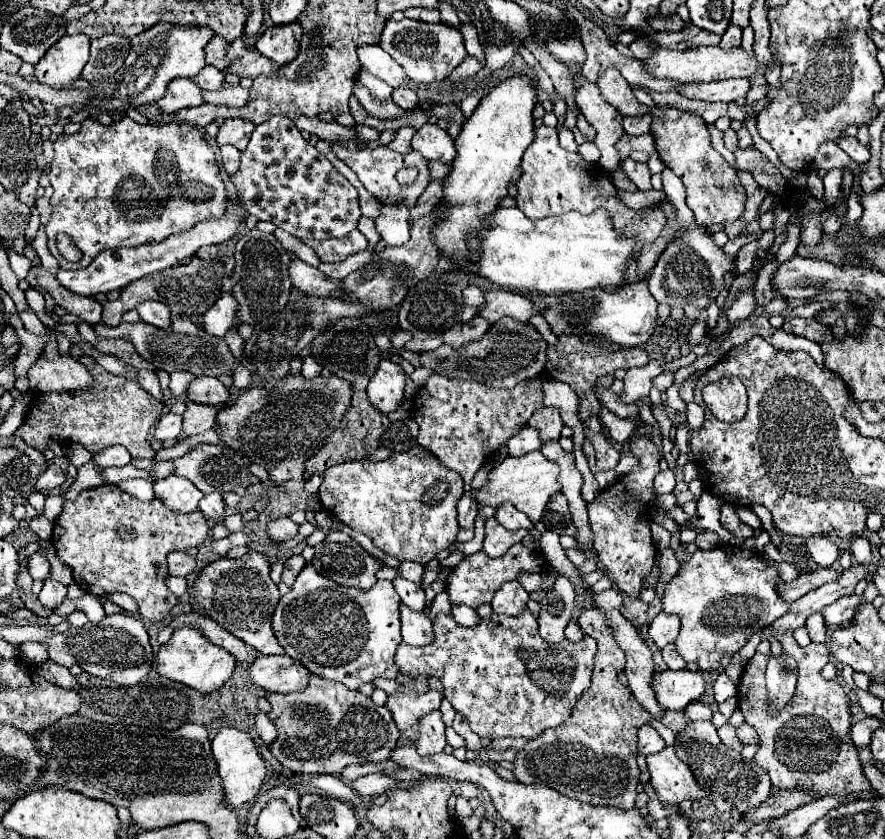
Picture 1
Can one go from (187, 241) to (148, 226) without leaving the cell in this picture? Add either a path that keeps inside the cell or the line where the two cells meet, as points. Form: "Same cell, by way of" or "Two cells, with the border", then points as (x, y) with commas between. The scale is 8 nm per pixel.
Two cells, with the border (115, 248), (140, 247), (146, 244), (160, 243), (167, 240), (170, 236), (187, 232), (195, 228), (196, 224), (204, 223), (206, 220), (220, 219)

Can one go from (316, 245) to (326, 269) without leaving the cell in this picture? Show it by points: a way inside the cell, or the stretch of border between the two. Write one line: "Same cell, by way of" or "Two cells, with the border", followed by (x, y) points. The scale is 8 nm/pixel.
Two cells, with the border (321, 262), (341, 262), (342, 260), (348, 258), (348, 256), (351, 256), (356, 252), (366, 251), (367, 249)

